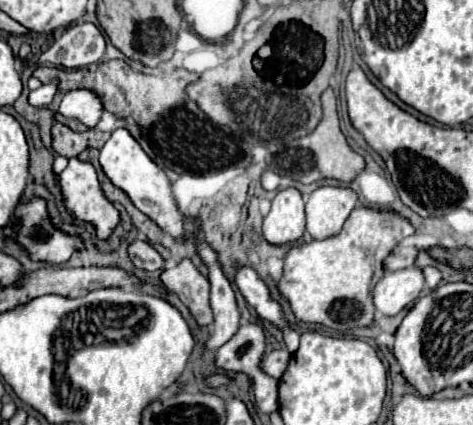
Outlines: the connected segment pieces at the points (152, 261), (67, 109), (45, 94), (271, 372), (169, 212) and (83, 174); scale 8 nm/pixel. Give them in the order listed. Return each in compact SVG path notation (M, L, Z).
M133 239L127 247L129 251L129 259L133 261L135 267L139 269L147 269L147 271L155 271L155 269L163 269L163 257L153 249L153 245L149 245L147 241L141 239Z
M91 89L67 91L63 95L63 101L61 101L57 113L63 115L63 117L73 117L73 119L81 121L85 127L93 129L99 123L99 119L101 119L103 101Z
M53 79L53 81L41 85L39 89L31 91L31 93L29 93L29 103L31 103L33 107L45 107L45 105L49 105L49 103L53 101L53 97L55 97L57 91L59 91L59 81Z
M277 349L277 351L271 351L269 355L263 357L261 361L261 369L263 373L267 373L269 377L275 377L279 379L283 375L283 371L287 369L287 363L289 363L289 351L287 349Z
M117 129L111 133L109 141L103 145L101 155L99 155L99 163L105 171L105 175L111 179L111 183L119 189L123 189L133 205L143 211L145 215L149 215L159 227L163 227L165 231L169 231L175 239L183 239L183 225L185 225L185 217L181 215L181 211L177 209L177 201L171 193L171 181L169 177L163 173L163 169L159 169L149 157L147 153L139 147L139 143L129 135L129 131L125 129Z
M71 157L71 159L69 159L69 165L65 167L65 171L63 171L59 177L61 177L63 195L65 195L65 199L67 199L67 201L65 201L67 209L73 211L75 217L79 217L79 219L83 219L83 221L91 221L91 223L97 227L97 235L99 235L101 239L107 239L109 233L113 231L113 227L121 221L121 217L119 217L119 211L113 207L113 203L103 195L93 165L87 163L87 161L81 161L81 159L77 159L77 157Z

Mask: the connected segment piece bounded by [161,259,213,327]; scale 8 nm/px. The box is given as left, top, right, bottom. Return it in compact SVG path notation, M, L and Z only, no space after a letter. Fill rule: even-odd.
M191 259L179 261L173 269L163 269L161 281L167 289L177 293L177 297L189 307L191 315L201 327L213 323L207 277L199 273L199 269L191 263Z

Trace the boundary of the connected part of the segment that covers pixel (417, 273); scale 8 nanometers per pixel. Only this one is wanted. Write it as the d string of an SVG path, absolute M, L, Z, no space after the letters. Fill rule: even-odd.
M417 267L385 273L373 289L375 309L387 317L393 317L419 297L423 285L425 277L423 271Z

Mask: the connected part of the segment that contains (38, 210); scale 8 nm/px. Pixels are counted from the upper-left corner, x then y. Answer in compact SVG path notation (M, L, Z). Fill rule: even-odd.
M31 197L29 201L19 201L15 211L13 211L13 219L11 219L11 229L15 229L15 237L13 241L29 255L31 261L41 261L45 265L53 265L53 267L61 267L63 263L67 263L71 259L73 253L83 251L83 243L79 235L69 235L61 229L57 229L47 213L47 203L41 197Z

